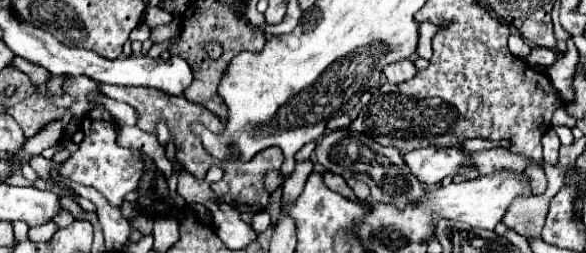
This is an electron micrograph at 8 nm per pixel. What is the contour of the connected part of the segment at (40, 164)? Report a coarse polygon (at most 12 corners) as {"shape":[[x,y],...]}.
{"shape":[[33,156],[29,164],[45,182],[53,182],[49,176],[51,162],[43,156]]}

